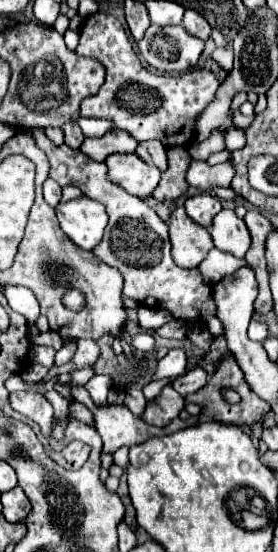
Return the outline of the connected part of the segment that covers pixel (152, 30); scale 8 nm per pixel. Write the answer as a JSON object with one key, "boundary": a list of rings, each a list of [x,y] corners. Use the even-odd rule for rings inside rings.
{"boundary":[[[151,24],[137,46],[151,68],[167,74],[193,68],[203,52],[203,42],[191,36],[183,26]]]}

